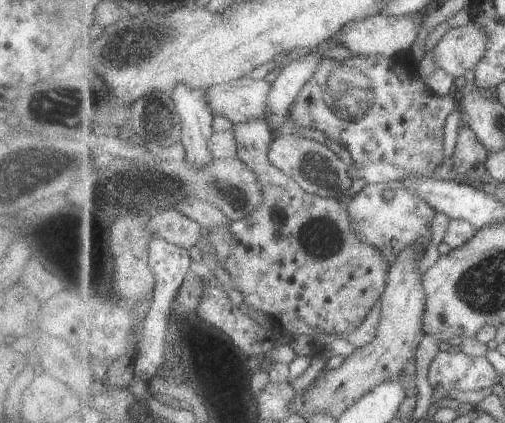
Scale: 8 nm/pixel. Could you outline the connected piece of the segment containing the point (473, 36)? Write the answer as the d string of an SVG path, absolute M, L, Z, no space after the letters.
M471 20L446 32L435 49L436 63L455 79L462 78L488 54L488 44L488 30Z

